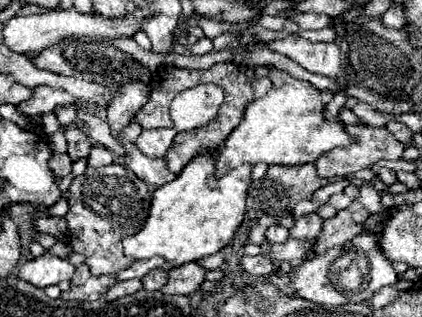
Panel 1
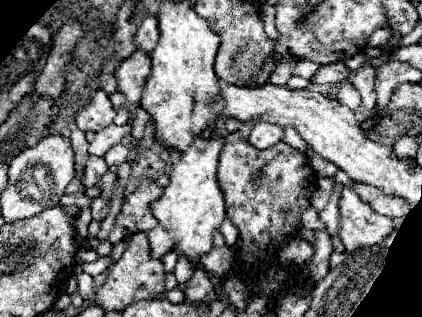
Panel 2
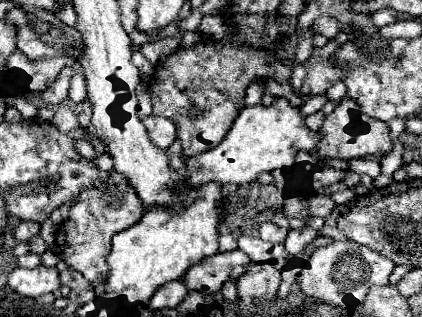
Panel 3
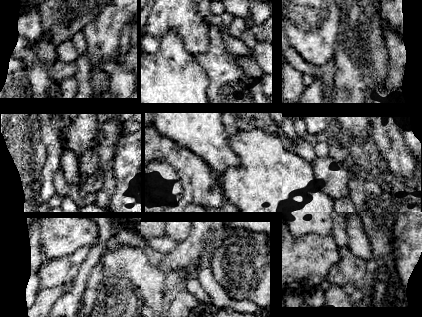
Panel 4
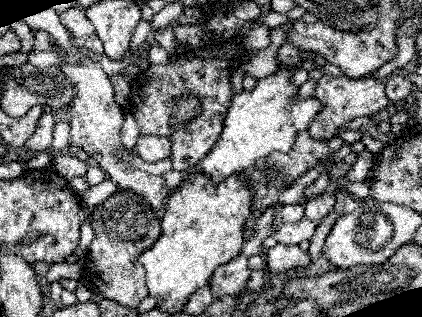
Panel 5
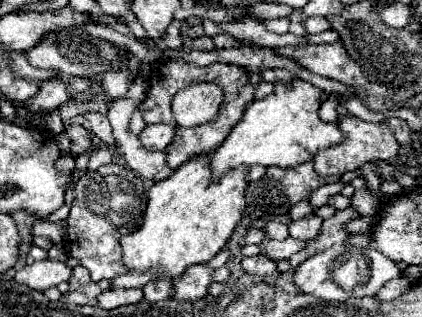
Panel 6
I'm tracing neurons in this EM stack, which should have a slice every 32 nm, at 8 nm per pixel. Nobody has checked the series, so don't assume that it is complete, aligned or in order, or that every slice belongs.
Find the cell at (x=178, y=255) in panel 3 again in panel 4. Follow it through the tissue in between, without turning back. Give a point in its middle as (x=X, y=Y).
(x=277, y=185)

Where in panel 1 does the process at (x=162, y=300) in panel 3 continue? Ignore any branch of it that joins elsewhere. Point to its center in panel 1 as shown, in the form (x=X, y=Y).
(x=155, y=280)

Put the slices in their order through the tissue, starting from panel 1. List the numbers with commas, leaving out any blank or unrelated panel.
1, 6, 4, 5, 2, 3

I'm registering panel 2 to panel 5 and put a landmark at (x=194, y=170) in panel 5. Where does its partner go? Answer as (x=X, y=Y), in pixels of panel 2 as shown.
(x=219, y=139)

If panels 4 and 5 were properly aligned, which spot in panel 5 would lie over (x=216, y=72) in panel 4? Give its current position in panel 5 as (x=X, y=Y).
(x=295, y=156)

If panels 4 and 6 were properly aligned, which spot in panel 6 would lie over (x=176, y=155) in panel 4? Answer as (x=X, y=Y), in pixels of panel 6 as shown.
(x=223, y=121)

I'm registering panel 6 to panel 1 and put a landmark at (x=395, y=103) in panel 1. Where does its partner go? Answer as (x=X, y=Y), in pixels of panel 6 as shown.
(x=392, y=98)

